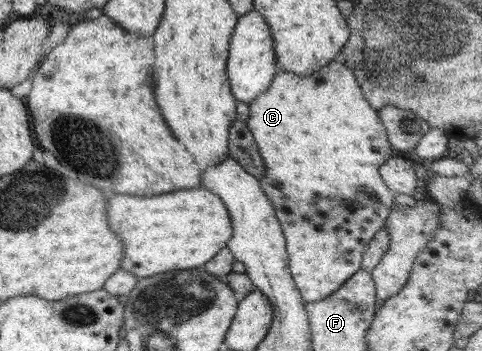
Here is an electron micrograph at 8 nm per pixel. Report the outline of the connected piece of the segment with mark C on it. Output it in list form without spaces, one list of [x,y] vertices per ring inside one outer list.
[[[338,59],[307,76],[295,75],[290,71],[278,71],[271,85],[262,95],[259,95],[255,101],[249,104],[249,109],[246,126],[255,137],[259,153],[265,161],[265,177],[259,178],[259,183],[266,193],[267,199],[270,199],[275,217],[279,220],[284,231],[292,278],[305,302],[318,302],[337,291],[354,273],[361,270],[363,252],[369,247],[373,236],[384,227],[384,223],[395,205],[396,193],[387,187],[378,169],[389,156],[396,155],[397,151],[389,143],[385,126],[381,123],[377,110],[365,100],[364,93],[352,68],[345,63],[341,63]]]

